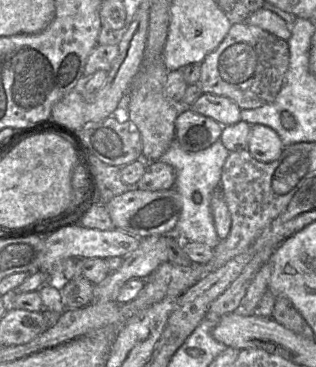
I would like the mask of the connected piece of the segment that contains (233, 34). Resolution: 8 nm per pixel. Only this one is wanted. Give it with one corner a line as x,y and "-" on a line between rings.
247,22
232,24
219,46
207,54
201,63
201,75
196,83
203,93
223,96
234,101
240,109
255,109
273,103
283,86
289,67
288,42

